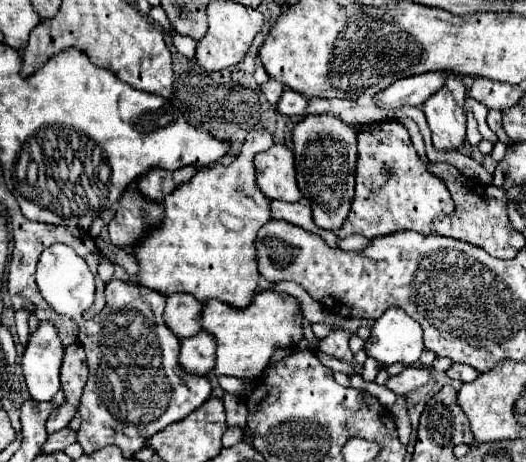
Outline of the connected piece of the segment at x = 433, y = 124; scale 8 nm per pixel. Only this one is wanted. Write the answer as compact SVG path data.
M447 74L443 88L423 104L437 150L457 150L465 144L465 98L463 80Z

